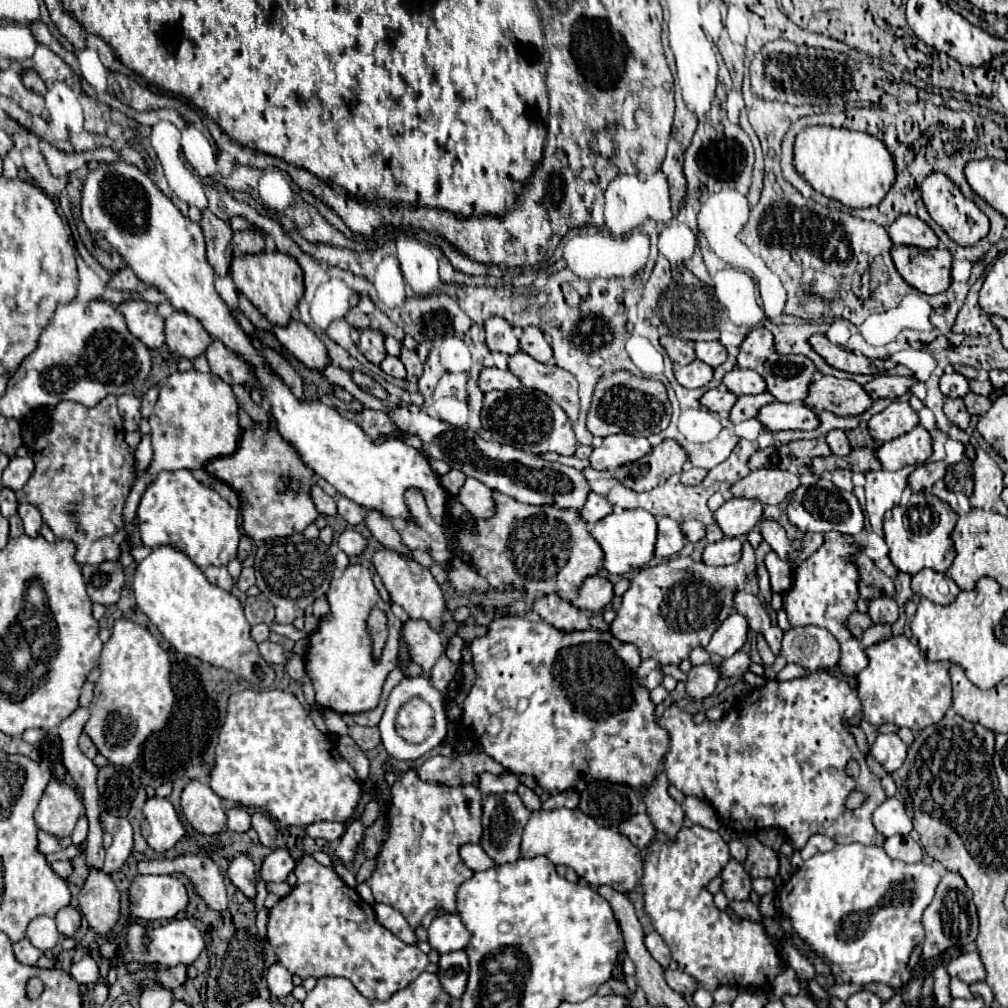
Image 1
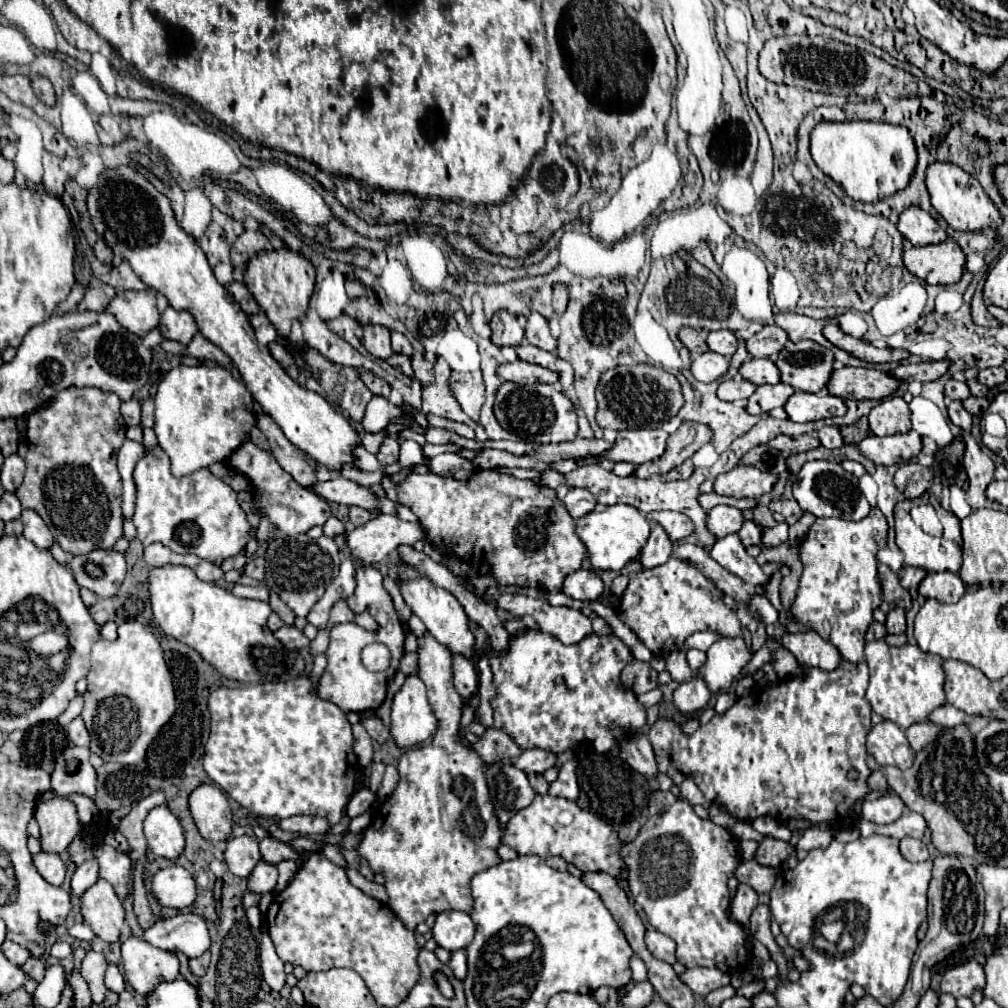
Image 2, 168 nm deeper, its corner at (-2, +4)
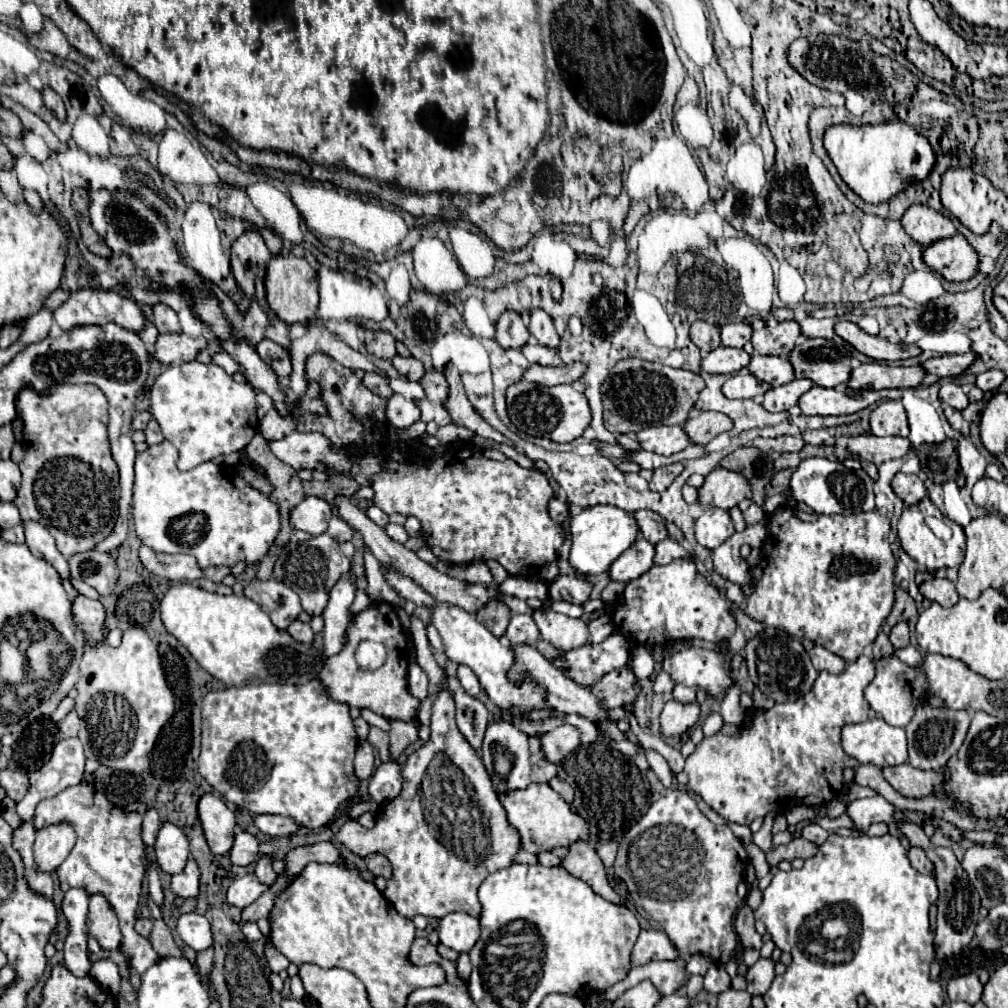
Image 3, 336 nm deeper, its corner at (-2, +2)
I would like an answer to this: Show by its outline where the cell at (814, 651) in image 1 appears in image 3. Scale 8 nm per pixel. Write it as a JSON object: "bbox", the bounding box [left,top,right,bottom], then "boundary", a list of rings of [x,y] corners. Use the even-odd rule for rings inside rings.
{"bbox":[810,646,846,674],"boundary":[[[814,646],[810,650],[810,658],[816,670],[826,670],[830,674],[842,674],[846,670],[846,662],[822,646]]]}

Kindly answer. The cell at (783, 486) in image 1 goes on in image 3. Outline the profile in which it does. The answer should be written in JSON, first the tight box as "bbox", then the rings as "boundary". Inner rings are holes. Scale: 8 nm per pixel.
{"bbox":[698,468,750,510],"boundary":[[[714,468],[704,476],[704,484],[698,488],[700,506],[730,510],[744,498],[750,498],[748,480],[744,480],[738,472],[728,472],[726,468]]]}

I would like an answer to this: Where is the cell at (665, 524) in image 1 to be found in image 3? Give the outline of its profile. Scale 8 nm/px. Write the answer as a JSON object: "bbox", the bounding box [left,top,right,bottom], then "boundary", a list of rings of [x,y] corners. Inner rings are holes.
{"bbox":[608,536,654,582],"boundary":[[[638,536],[636,542],[612,562],[608,574],[610,580],[614,582],[630,582],[642,576],[646,570],[650,570],[652,564],[654,564],[654,546],[648,544],[648,540],[644,540],[642,536]]]}

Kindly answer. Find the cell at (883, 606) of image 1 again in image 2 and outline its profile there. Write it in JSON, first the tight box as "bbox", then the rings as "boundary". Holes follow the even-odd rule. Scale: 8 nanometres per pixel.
{"bbox":[886,608,906,634],"boundary":[[[892,608],[888,614],[886,614],[886,630],[888,634],[898,634],[898,632],[904,632],[906,630],[906,618],[904,618],[904,610],[900,608]]]}

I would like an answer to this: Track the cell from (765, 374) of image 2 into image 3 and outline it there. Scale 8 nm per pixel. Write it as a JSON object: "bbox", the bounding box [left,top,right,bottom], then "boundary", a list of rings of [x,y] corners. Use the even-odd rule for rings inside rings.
{"bbox":[748,354,794,386],"boundary":[[[752,354],[748,370],[760,378],[762,382],[768,382],[772,386],[782,386],[794,380],[794,368],[788,358],[780,356],[762,356],[762,354]]]}

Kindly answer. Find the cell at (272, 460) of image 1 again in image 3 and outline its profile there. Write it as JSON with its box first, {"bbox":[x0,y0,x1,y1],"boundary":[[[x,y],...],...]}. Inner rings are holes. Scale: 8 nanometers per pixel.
{"bbox":[292,496,332,536],"boundary":[[[308,496],[292,510],[292,526],[294,530],[304,530],[312,536],[320,536],[328,528],[328,520],[332,518],[332,508],[326,500]]]}

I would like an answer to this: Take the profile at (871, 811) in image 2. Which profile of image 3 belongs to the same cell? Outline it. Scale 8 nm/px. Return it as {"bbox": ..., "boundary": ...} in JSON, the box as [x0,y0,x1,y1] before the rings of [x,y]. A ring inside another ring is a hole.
{"bbox":[846,796,894,830],"boundary":[[[882,796],[852,800],[846,808],[846,814],[854,822],[854,826],[860,830],[864,830],[876,822],[888,824],[892,820],[892,812],[894,812],[894,806],[890,802],[886,802]]]}

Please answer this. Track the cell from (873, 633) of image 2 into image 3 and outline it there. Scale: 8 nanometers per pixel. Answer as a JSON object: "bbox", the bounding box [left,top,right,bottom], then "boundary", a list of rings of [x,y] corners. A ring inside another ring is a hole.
{"bbox":[874,632,894,660],"boundary":[[[880,632],[878,638],[876,638],[876,642],[874,642],[874,658],[880,660],[880,658],[888,658],[892,654],[894,654],[894,646],[890,644],[888,636],[884,632]]]}

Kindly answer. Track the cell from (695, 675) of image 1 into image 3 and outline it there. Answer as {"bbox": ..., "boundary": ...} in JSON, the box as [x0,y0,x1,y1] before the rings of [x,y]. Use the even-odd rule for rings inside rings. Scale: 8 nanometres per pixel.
{"bbox":[660,700,700,736],"boundary":[[[674,700],[666,702],[660,714],[660,732],[662,736],[682,736],[698,722],[700,704],[676,704]]]}

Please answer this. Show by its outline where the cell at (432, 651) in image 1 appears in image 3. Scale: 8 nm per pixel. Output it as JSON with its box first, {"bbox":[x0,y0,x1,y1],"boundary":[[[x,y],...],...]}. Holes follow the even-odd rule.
{"bbox":[336,690,520,918],"boundary":[[[442,690],[432,706],[430,740],[408,756],[402,768],[404,788],[400,796],[396,796],[396,800],[388,802],[382,808],[374,828],[362,830],[362,824],[348,820],[336,834],[338,842],[342,842],[358,856],[382,854],[388,858],[394,874],[388,880],[384,898],[406,918],[414,918],[418,914],[428,918],[444,918],[446,914],[458,910],[468,912],[470,916],[480,916],[480,884],[488,874],[500,868],[508,868],[514,862],[516,852],[520,850],[520,834],[510,826],[480,756],[464,740],[464,736],[460,736],[454,720],[454,710],[456,706],[452,694],[448,690]]]}

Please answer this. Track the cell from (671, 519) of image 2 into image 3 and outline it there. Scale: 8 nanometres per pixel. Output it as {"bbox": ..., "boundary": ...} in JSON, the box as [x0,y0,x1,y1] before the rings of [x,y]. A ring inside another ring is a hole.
{"bbox":[632,510,668,544],"boundary":[[[640,510],[640,512],[634,512],[632,516],[634,516],[636,524],[638,524],[640,534],[648,542],[656,544],[656,542],[668,538],[668,532],[664,528],[664,518],[662,516],[656,516],[656,512],[644,512],[644,510]]]}

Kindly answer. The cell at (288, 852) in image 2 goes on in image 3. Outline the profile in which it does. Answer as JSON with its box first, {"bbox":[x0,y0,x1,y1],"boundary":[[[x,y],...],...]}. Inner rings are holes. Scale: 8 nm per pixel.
{"bbox":[254,856,276,886],"boundary":[[[262,856],[262,858],[258,860],[254,874],[256,874],[256,878],[258,878],[262,884],[266,884],[266,886],[274,884],[274,880],[276,880],[276,872],[272,870],[272,860],[270,860],[268,856]]]}

